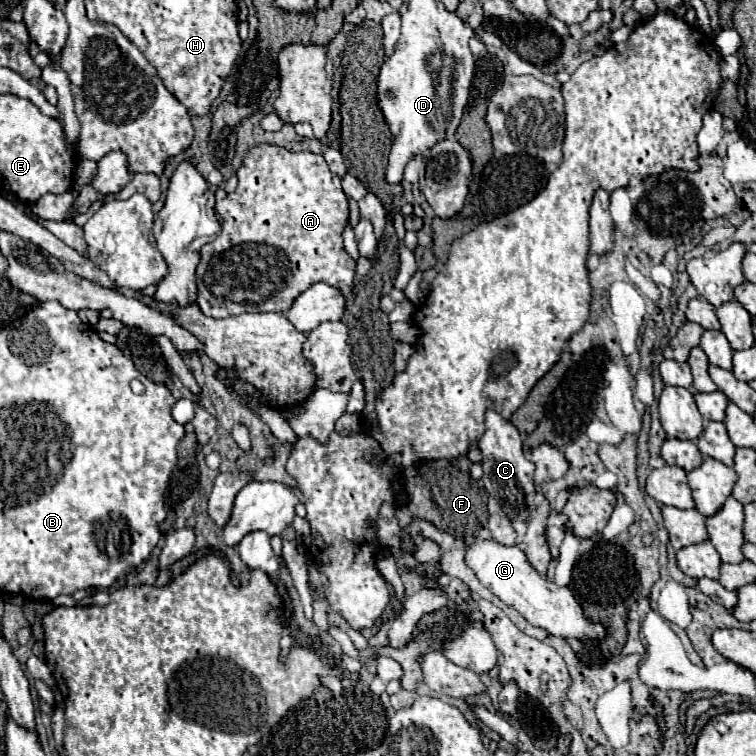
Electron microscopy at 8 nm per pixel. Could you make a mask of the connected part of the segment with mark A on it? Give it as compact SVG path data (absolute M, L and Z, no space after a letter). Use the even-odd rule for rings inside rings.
M255 144L253 148L247 150L247 154L245 154L245 158L243 158L243 162L237 170L237 178L239 178L239 184L237 184L235 192L227 194L221 202L215 204L215 210L223 218L223 230L221 230L219 236L215 236L209 244L205 244L201 248L201 264L197 266L197 272L195 272L195 282L197 282L197 290L199 290L197 304L199 304L199 308L205 316L227 318L227 316L237 316L237 314L243 314L243 312L287 312L287 308L291 308L295 298L315 282L325 282L325 284L331 284L339 290L353 284L355 260L351 260L349 254L343 248L343 230L345 230L347 220L349 220L349 206L347 206L345 192L341 188L339 176L329 170L329 166L327 166L327 162L323 160L321 154L289 152L287 148L281 148L281 146L275 146L275 144Z

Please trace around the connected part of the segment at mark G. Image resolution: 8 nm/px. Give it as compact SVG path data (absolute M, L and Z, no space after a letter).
M471 538L467 542L467 566L475 572L475 576L487 586L499 600L517 608L533 626L545 628L553 636L561 638L575 638L575 640L603 640L607 628L599 622L593 622L585 616L579 600L573 596L569 586L557 586L543 578L535 568L531 568L527 556L517 550L503 546L495 540Z

